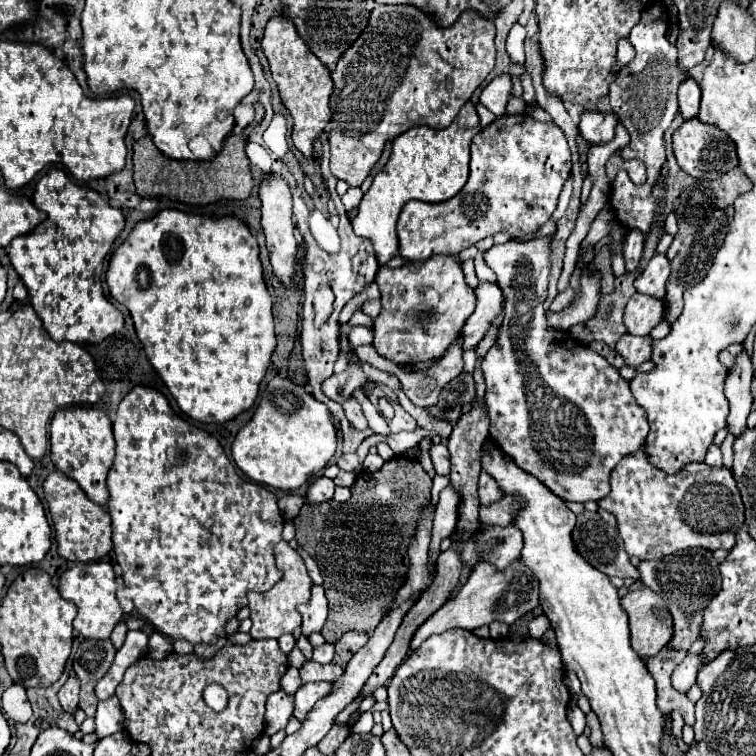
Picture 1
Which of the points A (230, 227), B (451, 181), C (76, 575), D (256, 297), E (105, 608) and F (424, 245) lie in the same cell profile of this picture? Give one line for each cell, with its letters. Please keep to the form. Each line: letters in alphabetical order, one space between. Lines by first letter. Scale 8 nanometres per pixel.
A D
B
C E
F

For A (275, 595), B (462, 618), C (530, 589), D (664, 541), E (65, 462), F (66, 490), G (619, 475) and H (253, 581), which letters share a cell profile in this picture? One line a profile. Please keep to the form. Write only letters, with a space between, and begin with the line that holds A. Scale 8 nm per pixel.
A
B C
D G
E
F
H

